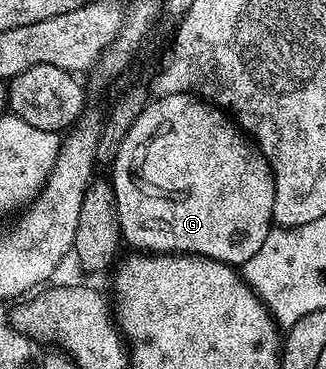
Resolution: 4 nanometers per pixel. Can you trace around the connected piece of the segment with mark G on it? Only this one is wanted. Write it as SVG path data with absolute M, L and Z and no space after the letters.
M189 92L160 96L147 103L140 118L136 118L136 122L132 122L132 130L128 130L128 134L120 146L120 154L116 154L112 169L112 183L116 194L116 210L123 241L134 247L131 249L141 250L146 254L206 256L207 259L218 260L222 264L241 266L248 262L248 258L252 258L252 254L256 254L256 250L260 250L260 246L264 246L264 238L268 238L274 224L274 175L270 164L227 113L211 104L209 100L203 100L201 96Z

